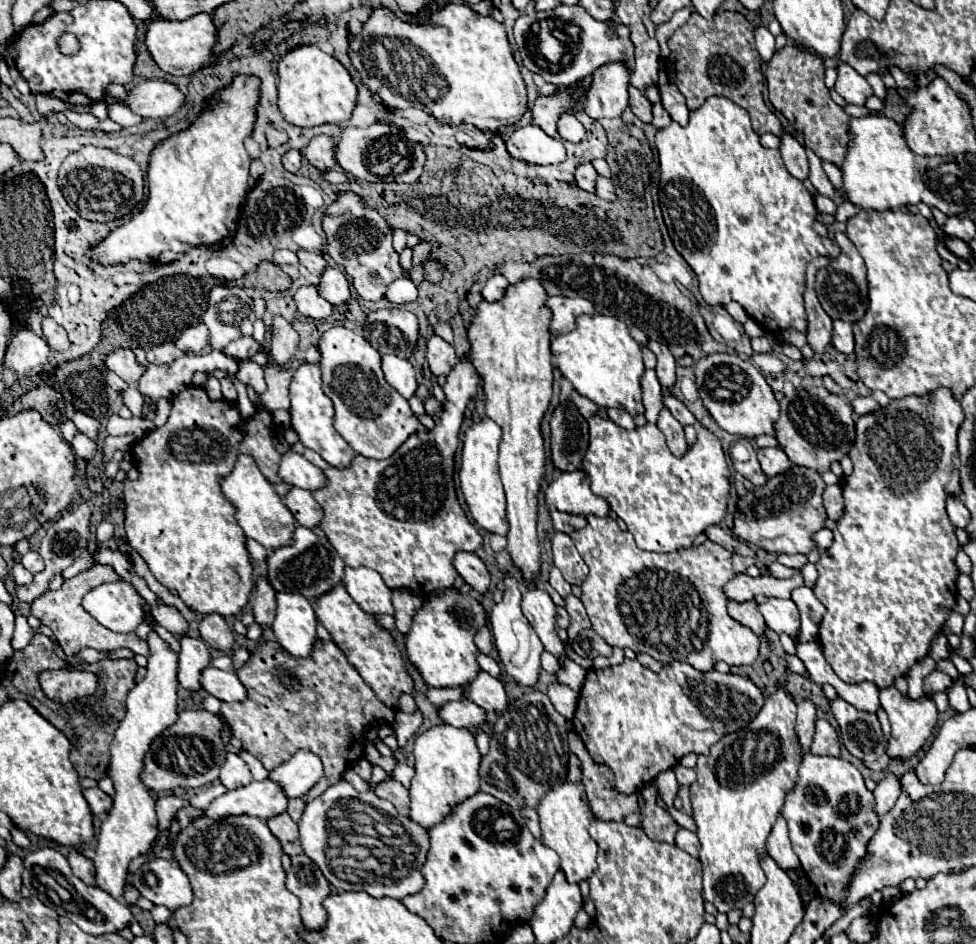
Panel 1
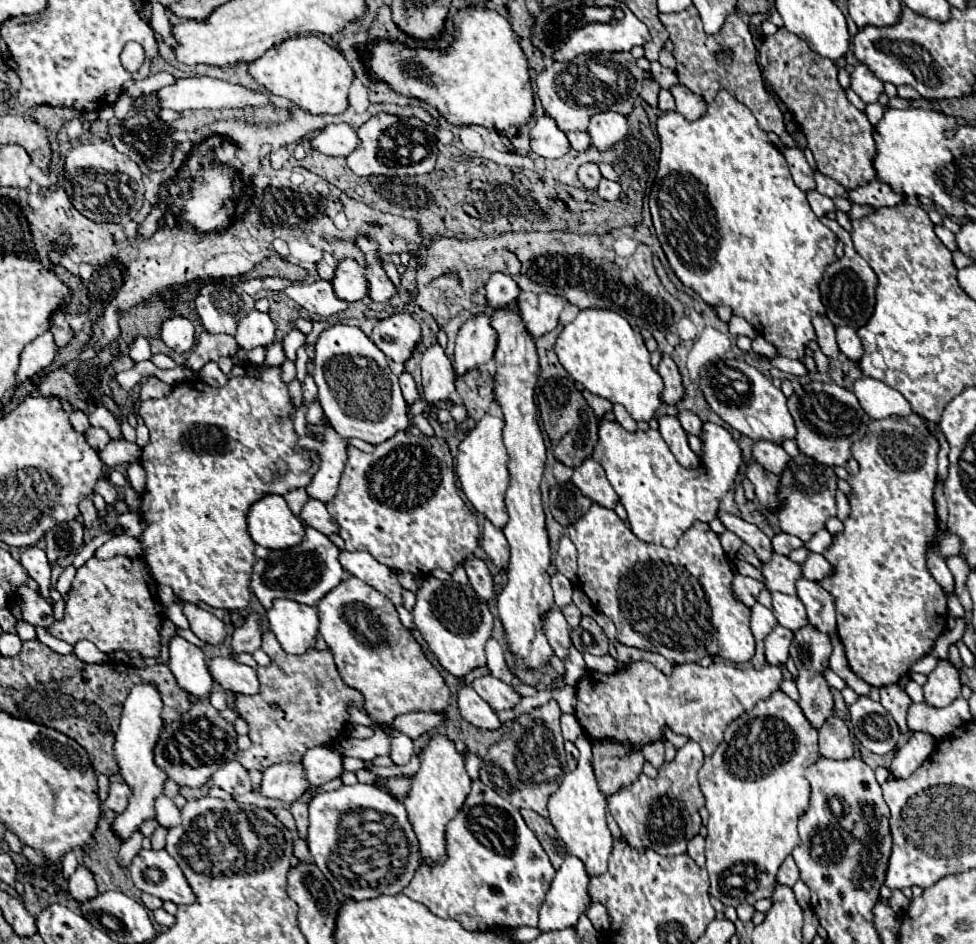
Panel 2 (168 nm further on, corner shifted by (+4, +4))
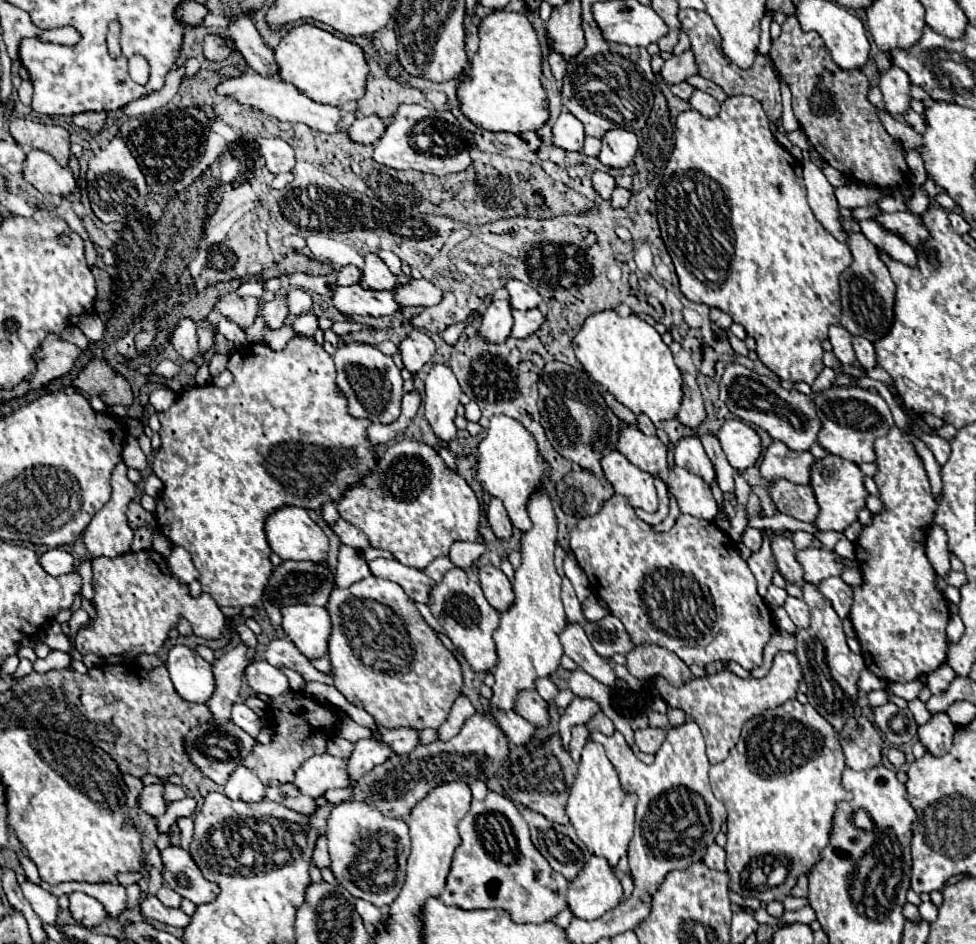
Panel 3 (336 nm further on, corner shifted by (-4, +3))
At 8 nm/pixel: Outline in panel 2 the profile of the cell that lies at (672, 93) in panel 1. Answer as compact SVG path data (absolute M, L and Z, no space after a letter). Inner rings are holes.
M673 86L671 88L673 96L675 96L675 104L677 104L677 112L683 114L687 120L697 120L705 114L707 110L707 102L703 98L697 98L697 94L693 94L687 86Z

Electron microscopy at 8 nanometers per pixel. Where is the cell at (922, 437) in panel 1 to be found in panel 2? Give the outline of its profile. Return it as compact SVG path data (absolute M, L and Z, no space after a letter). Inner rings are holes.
M887 416L873 420L863 440L851 446L853 458L861 470L849 478L853 496L849 498L851 514L845 520L845 530L833 536L833 544L823 556L833 564L835 572L821 580L821 586L835 596L837 602L837 632L845 644L845 654L851 670L871 686L897 684L909 668L929 654L935 640L947 626L947 598L941 586L927 570L925 550L937 528L933 486L937 480L937 438L927 430L921 416Z

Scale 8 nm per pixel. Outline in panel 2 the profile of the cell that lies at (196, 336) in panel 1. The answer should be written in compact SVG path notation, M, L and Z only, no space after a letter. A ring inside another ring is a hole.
M175 316L161 324L159 338L175 352L189 352L195 346L195 328L187 318Z

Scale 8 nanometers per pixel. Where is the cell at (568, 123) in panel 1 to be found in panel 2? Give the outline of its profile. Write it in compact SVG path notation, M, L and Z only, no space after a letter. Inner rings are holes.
M567 132L567 138L569 138L573 150L583 152L583 150L587 150L591 146L591 138L589 138L587 132Z

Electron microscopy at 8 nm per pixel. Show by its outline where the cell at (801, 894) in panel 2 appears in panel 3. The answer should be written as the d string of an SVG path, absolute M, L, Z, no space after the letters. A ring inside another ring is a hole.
M805 905L803 909L797 911L785 911L781 919L789 923L811 923L811 921L815 921L815 917L817 917L815 911L809 905Z

